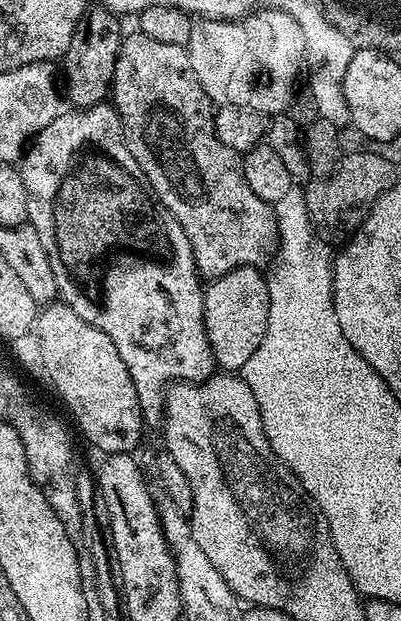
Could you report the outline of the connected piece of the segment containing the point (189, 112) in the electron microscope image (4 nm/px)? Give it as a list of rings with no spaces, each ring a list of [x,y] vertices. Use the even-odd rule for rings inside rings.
[[[133,32],[129,38],[127,35],[116,57],[110,102],[120,117],[130,156],[138,160],[138,168],[148,177],[159,205],[165,206],[174,220],[178,220],[182,232],[186,232],[201,275],[211,280],[239,266],[267,267],[273,261],[280,240],[273,203],[262,200],[262,196],[256,195],[254,188],[246,184],[241,151],[218,140],[214,104],[188,65],[187,49],[150,40],[150,36],[139,32]]]

